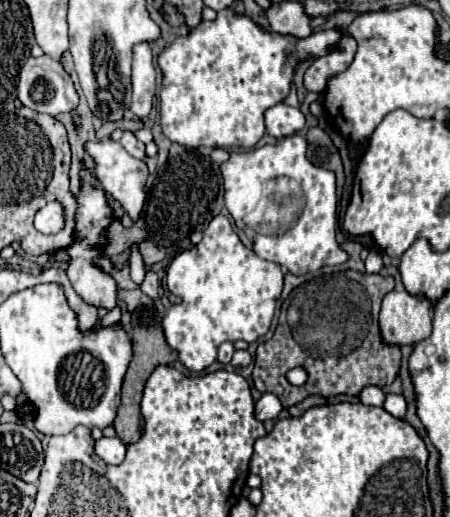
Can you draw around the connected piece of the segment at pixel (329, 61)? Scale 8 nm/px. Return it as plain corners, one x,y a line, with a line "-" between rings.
342,31
338,47
332,49
328,55
315,59
304,74
304,87
314,93
322,93
326,89
326,81
342,73
354,59
356,53
356,41

